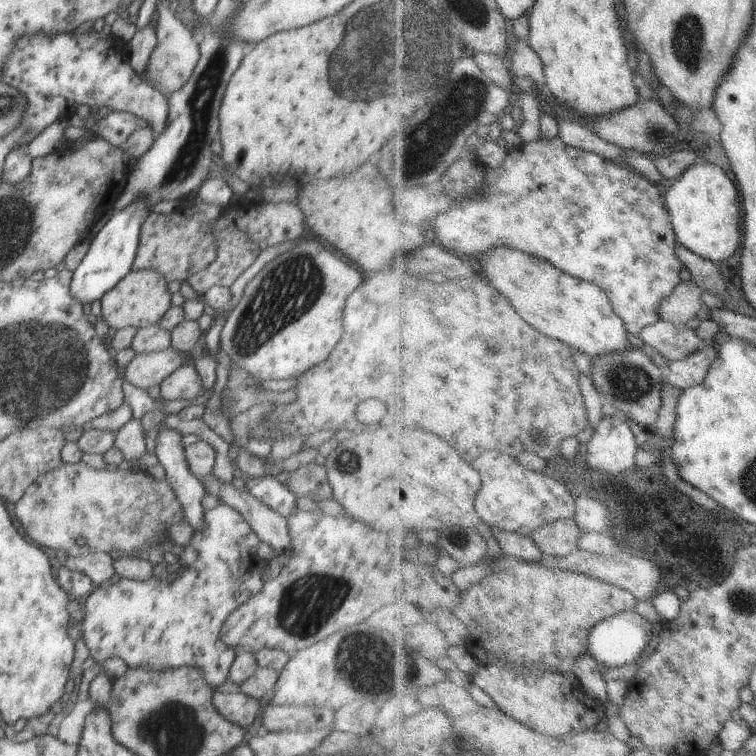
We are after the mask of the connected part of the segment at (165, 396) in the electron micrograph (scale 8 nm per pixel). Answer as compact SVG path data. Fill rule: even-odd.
M186 361L160 384L160 395L164 402L192 400L202 394L202 378L191 361Z

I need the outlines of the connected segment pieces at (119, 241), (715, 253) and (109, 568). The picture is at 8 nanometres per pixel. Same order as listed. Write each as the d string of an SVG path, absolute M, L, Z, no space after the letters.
M146 196L134 200L122 210L115 210L112 218L104 224L102 230L89 244L89 250L82 263L74 271L70 293L82 304L91 304L101 300L120 280L132 271L138 245L140 243L142 224L151 213Z
M698 162L668 190L665 196L679 242L700 256L721 263L742 246L740 190L724 168Z
M89 552L82 556L68 557L62 565L91 578L94 587L108 584L115 573L113 560L108 553Z

